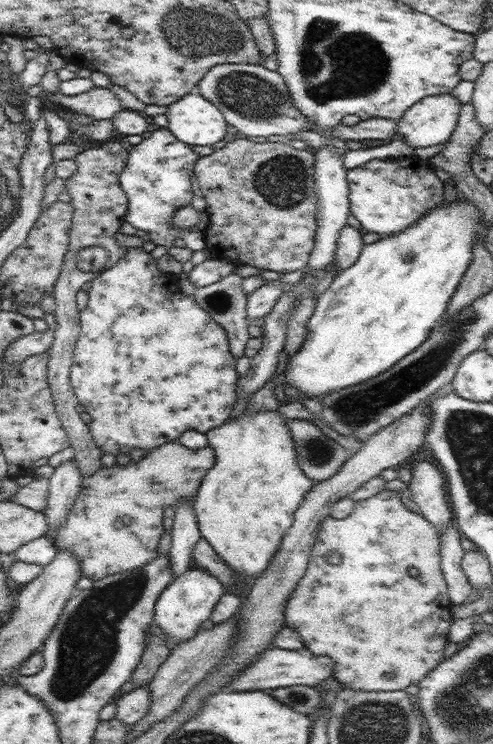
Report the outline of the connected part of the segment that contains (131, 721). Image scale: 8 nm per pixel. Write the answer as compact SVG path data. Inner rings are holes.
M149 686L136 687L116 700L115 720L126 725L136 725L145 718L150 707Z

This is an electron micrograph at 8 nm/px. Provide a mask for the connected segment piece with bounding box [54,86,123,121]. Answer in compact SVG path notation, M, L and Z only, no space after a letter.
M94 86L77 96L65 96L56 93L54 102L61 108L92 116L96 121L112 119L123 110L120 100L108 87Z

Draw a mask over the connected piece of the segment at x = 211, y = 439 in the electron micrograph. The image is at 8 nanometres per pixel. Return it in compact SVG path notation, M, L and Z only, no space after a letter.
M246 410L242 415L234 419L229 418L224 424L208 430L205 435L208 445L212 446L216 462L204 475L194 500L195 516L201 535L234 569L237 577L258 577L282 545L282 537L294 522L296 509L300 507L304 495L314 483L300 469L290 428L278 410L258 411L252 414Z

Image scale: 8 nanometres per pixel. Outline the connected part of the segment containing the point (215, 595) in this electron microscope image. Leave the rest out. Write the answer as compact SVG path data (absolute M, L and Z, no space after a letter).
M193 565L186 574L174 578L158 598L154 625L171 639L174 646L178 645L182 640L193 638L201 625L211 619L212 612L223 595L224 588L219 580L204 567Z

